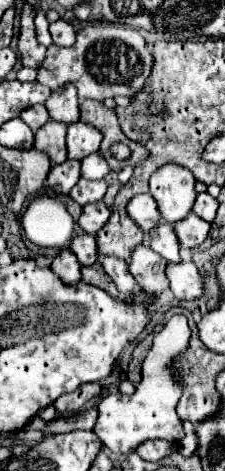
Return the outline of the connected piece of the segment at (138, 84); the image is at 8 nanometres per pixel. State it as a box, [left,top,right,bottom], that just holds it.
[37,24,153,102]

